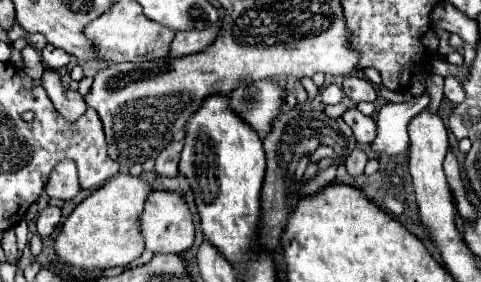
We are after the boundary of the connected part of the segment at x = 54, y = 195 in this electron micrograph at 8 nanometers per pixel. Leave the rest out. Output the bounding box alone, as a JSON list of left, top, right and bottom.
[46,161,80,201]

